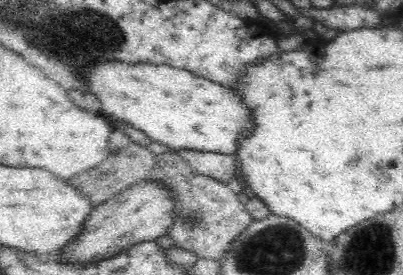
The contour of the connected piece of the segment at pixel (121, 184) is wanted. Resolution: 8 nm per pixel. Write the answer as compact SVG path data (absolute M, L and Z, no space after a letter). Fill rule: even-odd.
M130 142L125 148L121 148L121 150L110 152L110 155L97 168L73 176L69 180L69 184L75 186L75 188L79 188L85 196L89 196L91 204L97 206L97 204L104 204L117 194L128 190L131 185L149 178L151 169L155 163L156 154L148 147Z

